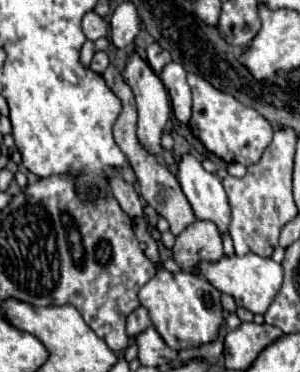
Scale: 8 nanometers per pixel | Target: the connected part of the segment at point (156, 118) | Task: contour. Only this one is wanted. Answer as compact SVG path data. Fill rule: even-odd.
M135 51L129 55L129 59L127 59L127 63L125 63L121 75L123 75L123 81L131 87L133 95L135 95L135 105L137 105L137 113L139 113L139 123L137 123L137 137L139 137L139 141L141 141L149 151L153 151L155 155L163 157L167 165L175 163L173 153L171 153L171 151L163 151L161 145L159 145L163 127L165 127L165 123L167 123L169 117L171 117L169 95L167 95L167 89L163 87L161 79L151 71L149 63L147 63L145 59L141 59L139 53L135 53Z

